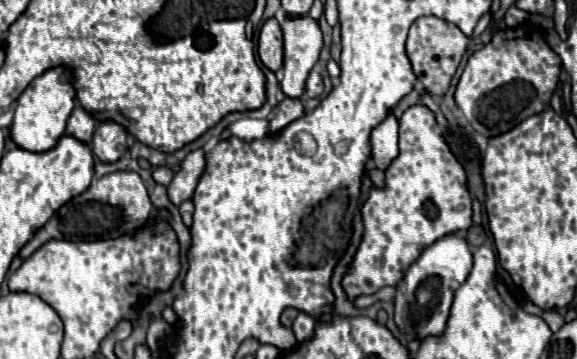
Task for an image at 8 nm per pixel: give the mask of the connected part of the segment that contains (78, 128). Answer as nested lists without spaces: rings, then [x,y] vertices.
[[[79,105],[73,109],[73,113],[69,115],[67,119],[67,135],[75,137],[77,141],[85,143],[85,145],[91,145],[91,137],[93,137],[93,131],[95,131],[95,121],[93,117],[83,111]]]

